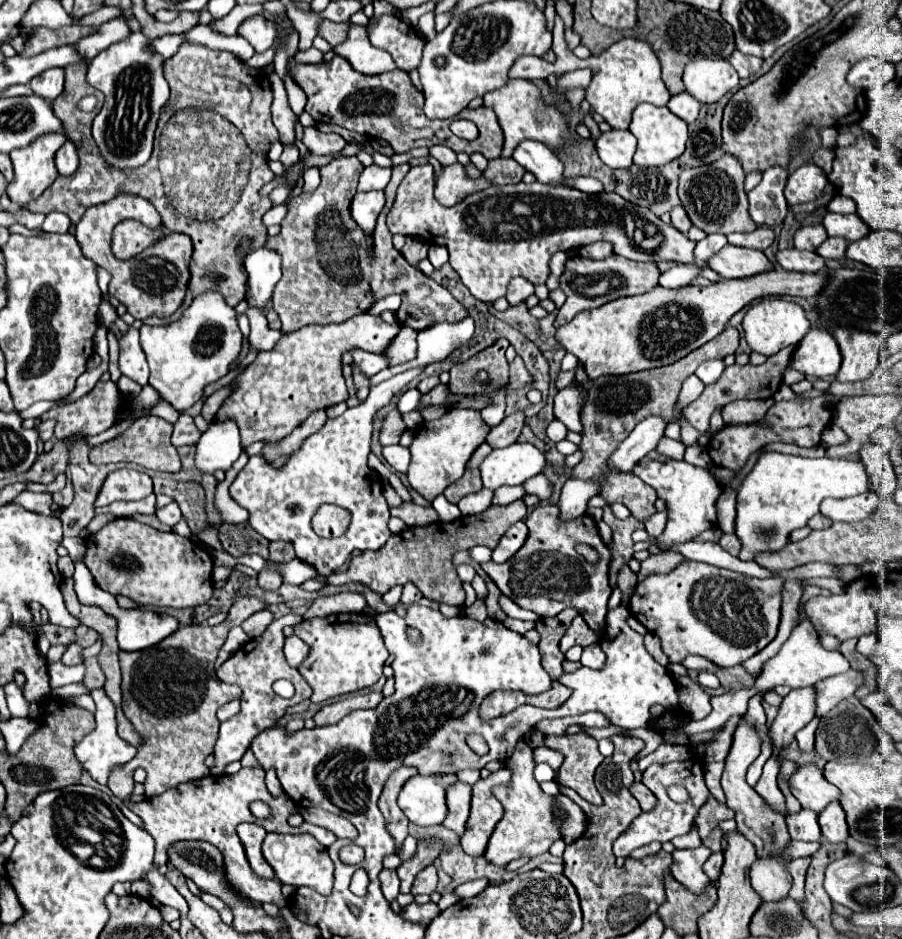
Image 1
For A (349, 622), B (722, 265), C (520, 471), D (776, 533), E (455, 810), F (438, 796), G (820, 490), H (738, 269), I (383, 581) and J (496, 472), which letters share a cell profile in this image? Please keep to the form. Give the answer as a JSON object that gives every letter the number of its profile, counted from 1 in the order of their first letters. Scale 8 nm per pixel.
{"A":1,"B":2,"C":3,"D":4,"E":5,"F":6,"G":4,"H":2,"I":7,"J":3}

